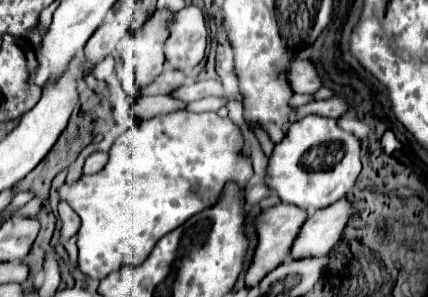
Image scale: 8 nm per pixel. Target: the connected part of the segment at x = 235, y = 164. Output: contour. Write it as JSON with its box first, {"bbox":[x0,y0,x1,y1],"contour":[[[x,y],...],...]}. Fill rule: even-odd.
{"bbox":[60,110,252,280],"contour":[[[180,110],[140,120],[138,128],[116,138],[110,148],[110,160],[102,172],[82,176],[76,184],[64,184],[60,190],[60,198],[68,200],[82,220],[78,230],[78,268],[86,276],[102,280],[126,264],[142,264],[164,234],[182,226],[204,208],[214,206],[228,180],[236,180],[240,186],[248,184],[252,178],[252,164],[248,158],[240,156],[240,148],[240,128],[230,118],[220,118],[216,112],[194,114]]]}

